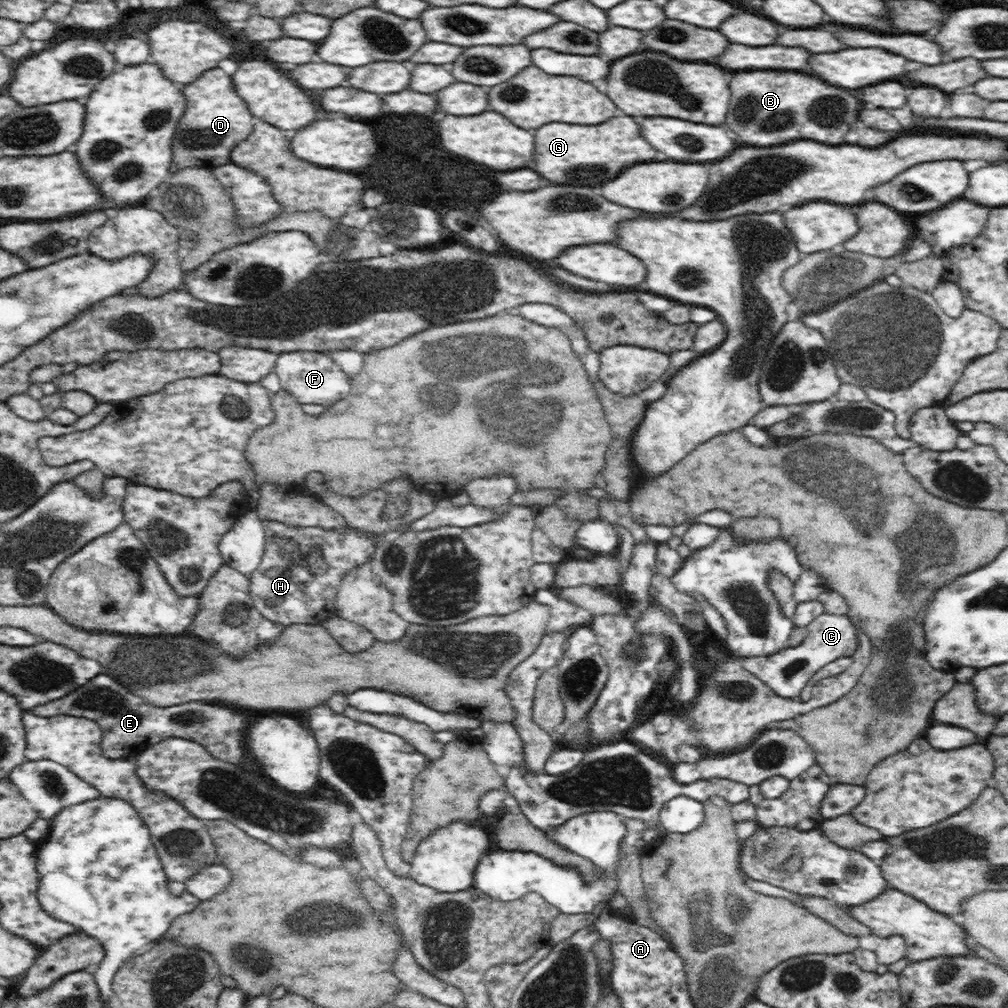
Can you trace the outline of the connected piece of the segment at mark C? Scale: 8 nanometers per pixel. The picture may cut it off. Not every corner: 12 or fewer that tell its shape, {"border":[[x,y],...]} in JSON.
{"border":[[822,613],[804,641],[737,660],[777,696],[798,698],[826,664],[852,657],[858,630]]}

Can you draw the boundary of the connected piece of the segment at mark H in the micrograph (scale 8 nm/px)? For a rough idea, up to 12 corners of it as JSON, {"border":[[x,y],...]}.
{"border":[[263,520],[249,578],[264,618],[323,625],[375,536]]}

